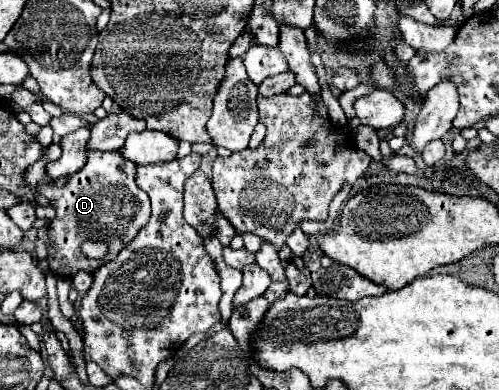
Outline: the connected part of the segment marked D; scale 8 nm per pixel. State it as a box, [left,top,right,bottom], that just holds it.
[37,152,151,278]

